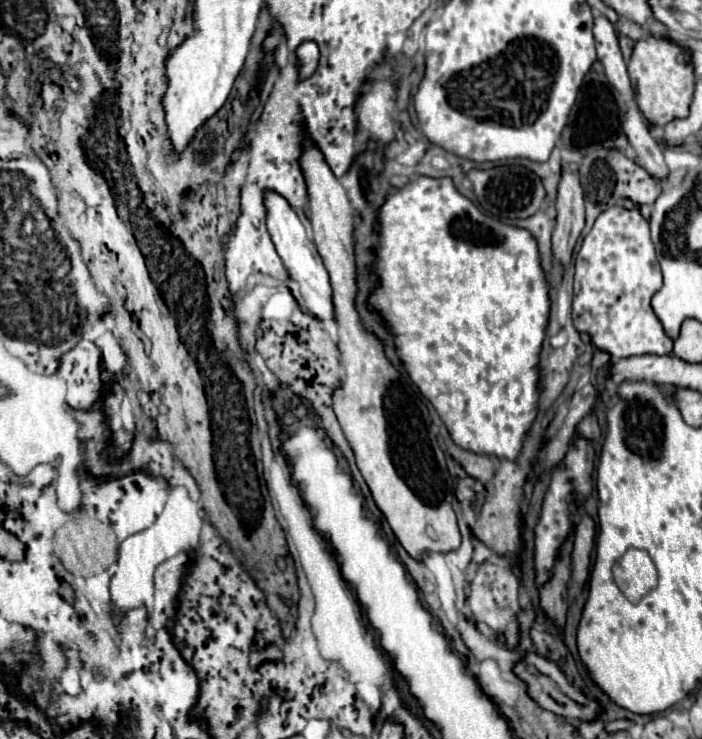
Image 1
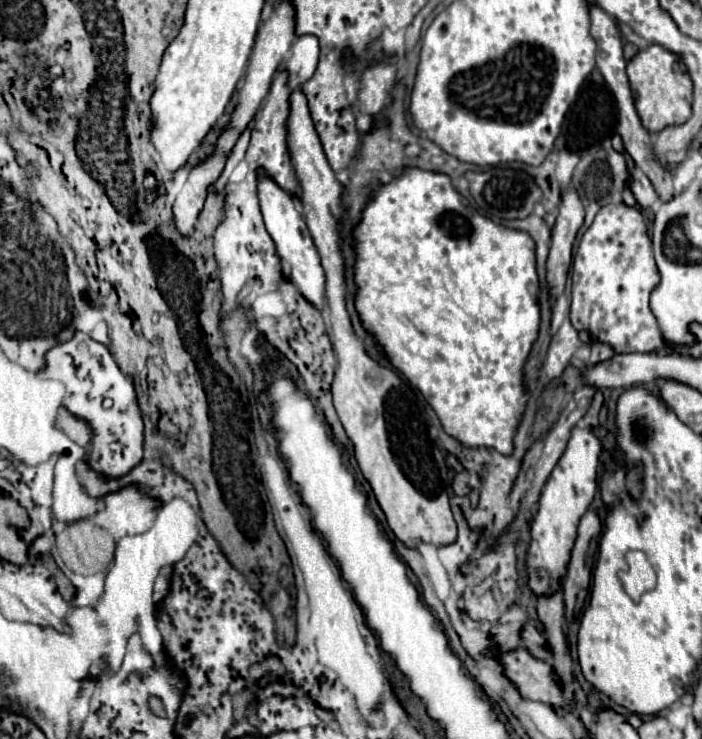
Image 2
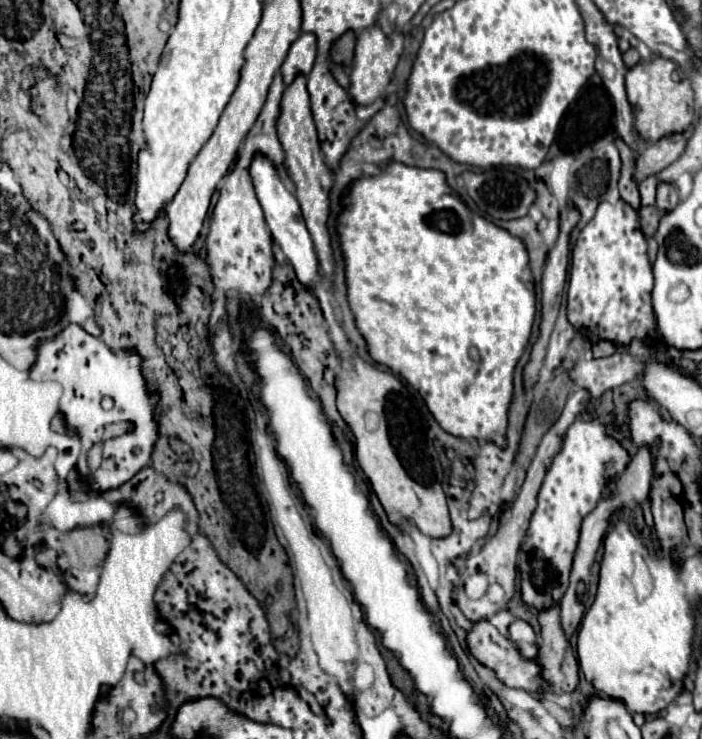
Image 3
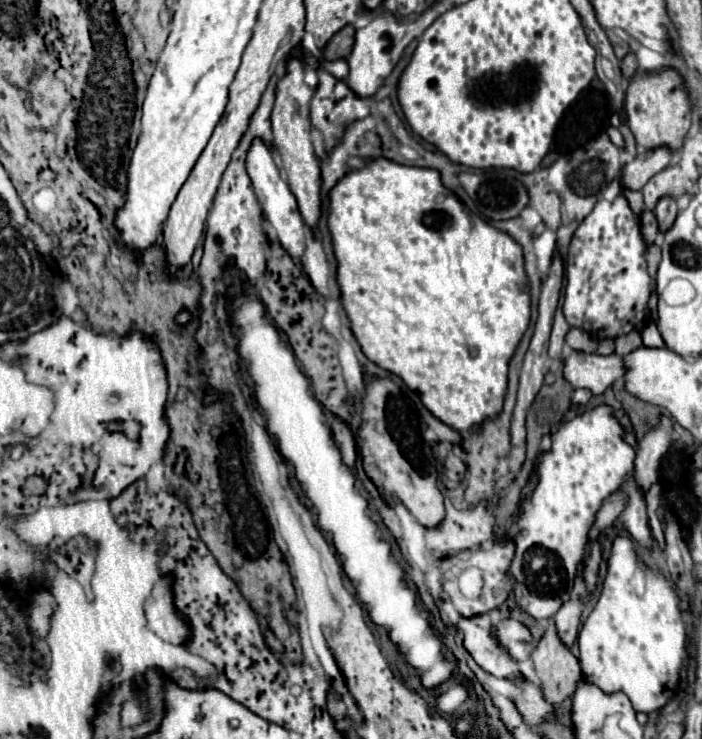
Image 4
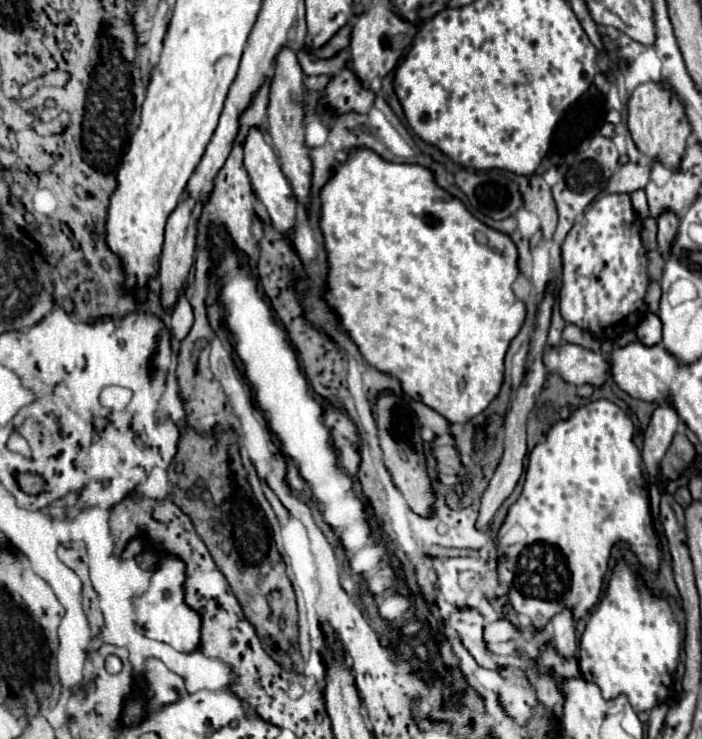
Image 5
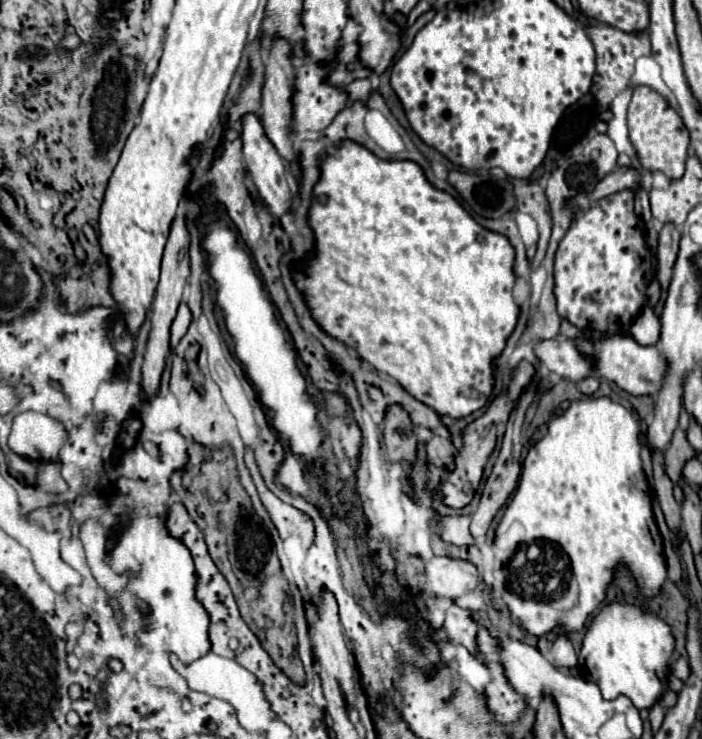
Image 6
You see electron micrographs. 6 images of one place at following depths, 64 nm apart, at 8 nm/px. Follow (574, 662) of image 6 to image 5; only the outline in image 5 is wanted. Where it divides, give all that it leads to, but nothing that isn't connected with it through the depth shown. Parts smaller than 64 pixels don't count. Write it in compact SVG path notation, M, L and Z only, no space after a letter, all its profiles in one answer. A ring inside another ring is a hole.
M562 610L554 620L552 620L552 628L554 628L554 648L556 652L560 652L560 656L564 658L574 658L576 656L576 638L574 638L574 630L576 630L576 622L572 618L570 610Z

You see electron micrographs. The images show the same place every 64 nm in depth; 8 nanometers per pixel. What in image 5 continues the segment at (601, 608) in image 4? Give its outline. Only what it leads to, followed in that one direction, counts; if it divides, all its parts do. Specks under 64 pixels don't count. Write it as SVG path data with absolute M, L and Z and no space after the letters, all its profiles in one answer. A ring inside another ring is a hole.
M620 560L612 572L608 594L598 604L596 612L592 612L586 624L586 630L580 638L578 666L580 666L582 678L598 684L604 698L616 698L624 694L628 696L636 712L642 712L642 710L648 712L656 704L666 702L666 690L672 688L678 656L680 656L680 628L672 616L668 600L650 596L647 589L635 578L633 570Z

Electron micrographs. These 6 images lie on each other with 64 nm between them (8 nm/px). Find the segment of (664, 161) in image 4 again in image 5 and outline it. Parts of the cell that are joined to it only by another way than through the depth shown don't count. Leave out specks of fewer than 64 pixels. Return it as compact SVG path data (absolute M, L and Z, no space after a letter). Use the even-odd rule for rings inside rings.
M624 164L620 166L612 178L608 180L606 188L602 194L614 194L614 192L634 192L638 188L644 188L650 180L650 166L640 166L640 164Z

